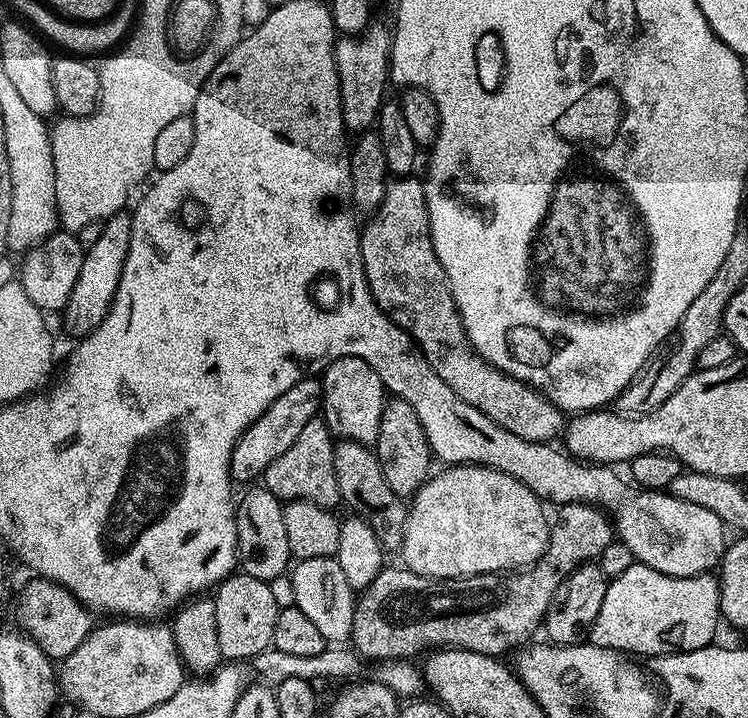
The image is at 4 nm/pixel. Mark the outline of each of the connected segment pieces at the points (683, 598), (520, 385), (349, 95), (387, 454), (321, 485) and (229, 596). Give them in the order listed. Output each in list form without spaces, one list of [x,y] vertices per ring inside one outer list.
[[[634,562],[630,570],[622,570],[622,574],[609,579],[606,598],[602,598],[602,610],[598,610],[598,618],[594,618],[592,623],[590,640],[603,648],[627,652],[637,658],[669,656],[675,652],[709,647],[715,641],[712,639],[719,624],[722,624],[720,581],[715,575],[667,576],[650,566]]]
[[[409,174],[389,179],[382,202],[376,207],[376,211],[367,217],[368,225],[360,228],[362,266],[372,297],[384,315],[389,316],[400,329],[412,337],[417,349],[430,362],[434,374],[438,374],[438,378],[442,378],[442,382],[446,382],[446,386],[450,386],[450,390],[454,390],[458,398],[470,402],[470,406],[482,410],[486,418],[498,422],[498,426],[510,430],[510,434],[518,434],[518,438],[541,442],[555,441],[555,436],[557,439],[566,427],[565,413],[554,407],[541,392],[529,388],[521,380],[507,376],[493,364],[485,362],[469,344],[456,303],[448,289],[448,279],[442,270],[442,264],[438,262],[438,254],[434,254],[434,246],[428,233],[424,181],[417,177],[415,180],[414,177],[415,175]]]
[[[369,23],[360,36],[340,36],[336,41],[334,58],[338,70],[338,86],[342,94],[342,118],[345,129],[363,134],[377,123],[381,108],[385,107],[384,91],[390,84],[390,57],[393,33],[384,24]]]
[[[397,396],[385,399],[374,451],[390,490],[394,490],[394,494],[401,498],[415,496],[430,475],[428,467],[434,464],[432,451],[428,449],[426,442],[426,434],[418,422],[418,414],[414,414],[410,402]]]
[[[317,418],[306,422],[306,427],[298,434],[298,439],[284,451],[281,456],[274,458],[270,466],[264,471],[262,477],[263,487],[271,490],[281,502],[289,500],[305,500],[316,504],[319,508],[335,509],[335,504],[341,503],[340,491],[338,490],[338,478],[334,474],[334,437],[323,418]]]
[[[243,574],[227,576],[214,589],[214,622],[218,622],[218,650],[228,662],[248,662],[272,648],[274,622],[280,607],[267,580]]]

